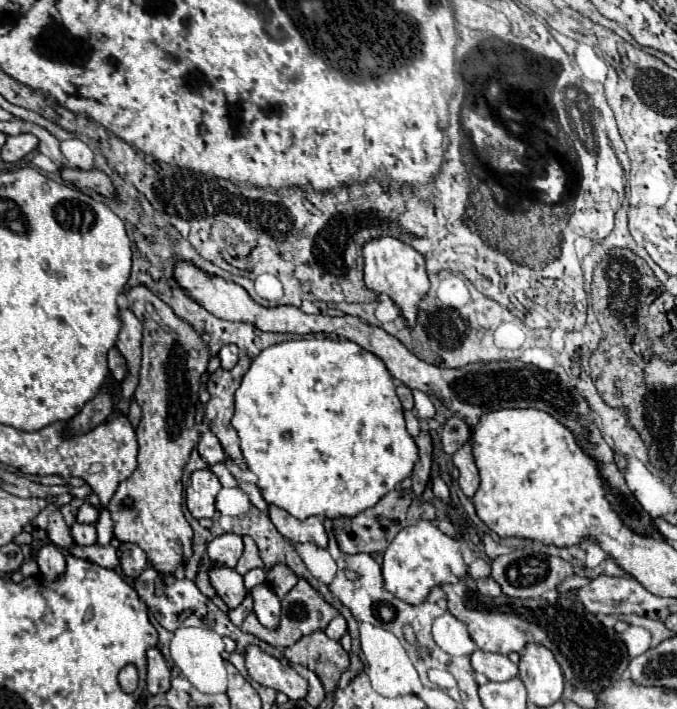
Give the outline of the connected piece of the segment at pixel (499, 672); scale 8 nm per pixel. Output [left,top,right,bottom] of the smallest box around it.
[471,650,519,682]

